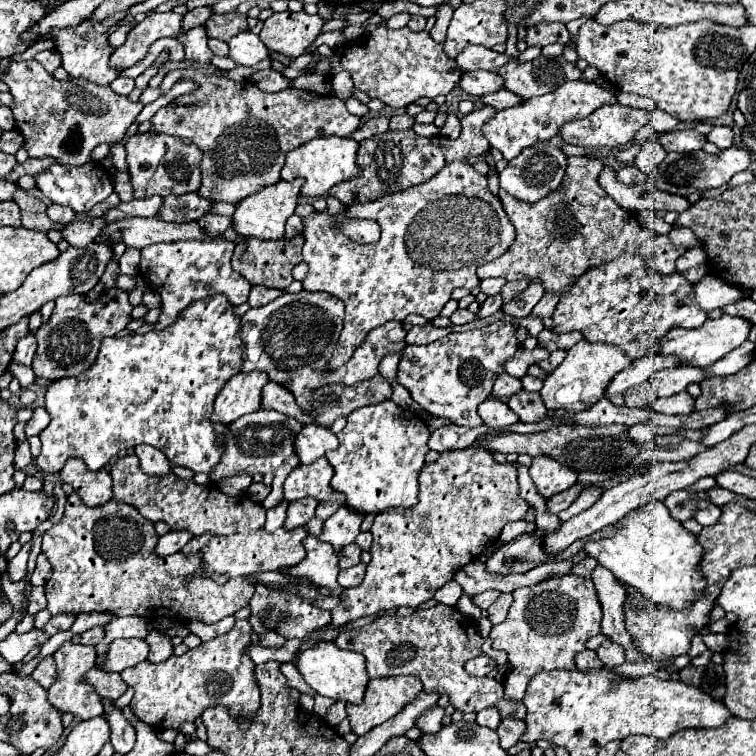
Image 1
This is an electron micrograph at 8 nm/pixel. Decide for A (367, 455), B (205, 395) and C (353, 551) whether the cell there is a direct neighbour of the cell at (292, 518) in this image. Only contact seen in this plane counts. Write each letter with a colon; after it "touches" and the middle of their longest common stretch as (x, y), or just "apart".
A: apart
B: apart
C: apart

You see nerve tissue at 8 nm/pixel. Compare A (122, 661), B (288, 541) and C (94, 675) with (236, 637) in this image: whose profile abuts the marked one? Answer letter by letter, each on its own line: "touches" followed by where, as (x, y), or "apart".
A: touches (134, 665)
B: apart
C: touches (123, 680)

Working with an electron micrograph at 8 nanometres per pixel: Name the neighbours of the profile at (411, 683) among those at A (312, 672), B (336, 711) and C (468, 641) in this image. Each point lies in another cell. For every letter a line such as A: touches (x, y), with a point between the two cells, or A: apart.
A: touches (363, 696)
B: touches (345, 711)
C: touches (402, 675)

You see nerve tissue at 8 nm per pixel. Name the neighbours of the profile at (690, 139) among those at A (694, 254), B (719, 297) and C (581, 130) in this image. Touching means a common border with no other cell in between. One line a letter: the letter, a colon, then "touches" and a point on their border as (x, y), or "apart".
A: apart
B: apart
C: apart

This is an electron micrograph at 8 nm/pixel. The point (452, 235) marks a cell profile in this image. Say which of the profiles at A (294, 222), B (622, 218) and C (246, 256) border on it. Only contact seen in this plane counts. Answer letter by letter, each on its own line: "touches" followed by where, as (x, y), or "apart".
A: touches (303, 227)
B: touches (508, 247)
C: touches (302, 247)

